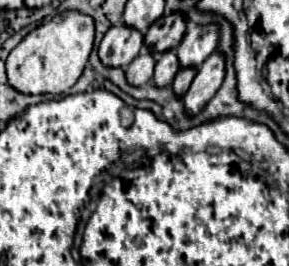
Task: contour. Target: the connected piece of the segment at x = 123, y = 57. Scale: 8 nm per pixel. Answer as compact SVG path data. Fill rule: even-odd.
M119 24L115 28L109 28L99 46L99 58L107 66L127 68L145 44L143 40L145 36L133 26Z

